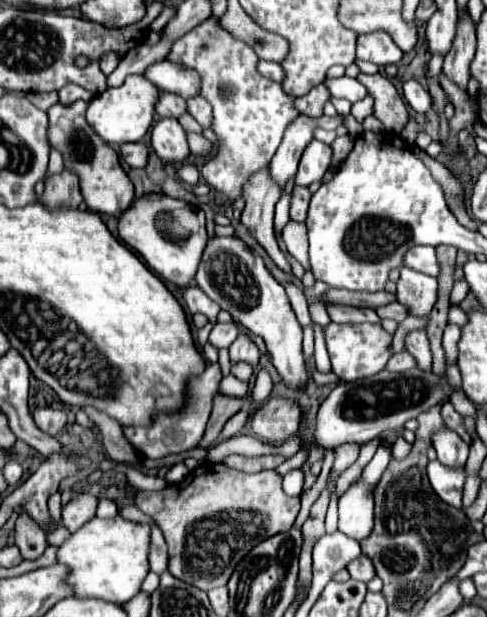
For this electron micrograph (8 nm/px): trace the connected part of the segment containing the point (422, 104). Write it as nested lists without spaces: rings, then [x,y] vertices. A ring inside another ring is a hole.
[[[417,80],[403,82],[403,96],[409,102],[409,106],[419,114],[425,114],[425,112],[429,112],[433,108],[433,96]]]

